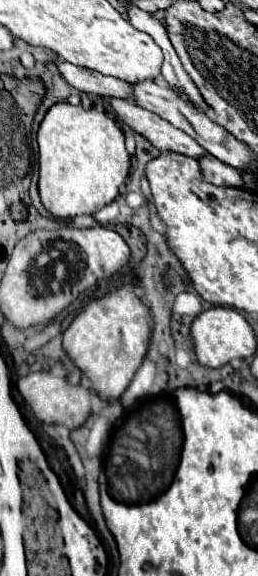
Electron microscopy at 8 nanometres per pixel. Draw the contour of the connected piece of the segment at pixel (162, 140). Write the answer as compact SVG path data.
M101 96L101 98L111 104L117 118L121 118L129 128L133 128L135 132L145 136L155 148L181 152L195 160L199 160L199 156L205 154L205 150L197 144L195 138L191 138L183 130L175 128L171 122L163 120L155 112L137 106L133 100L113 98L113 96Z

